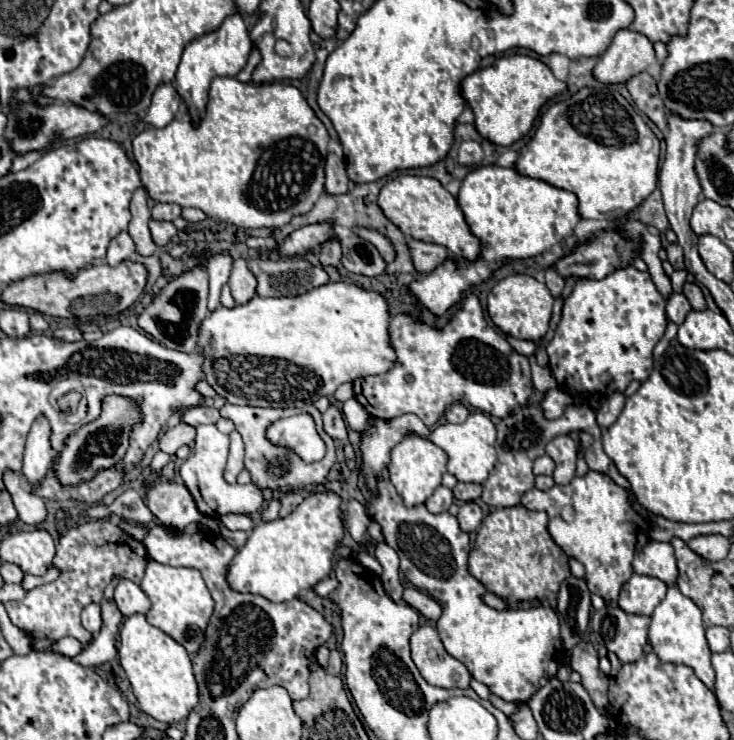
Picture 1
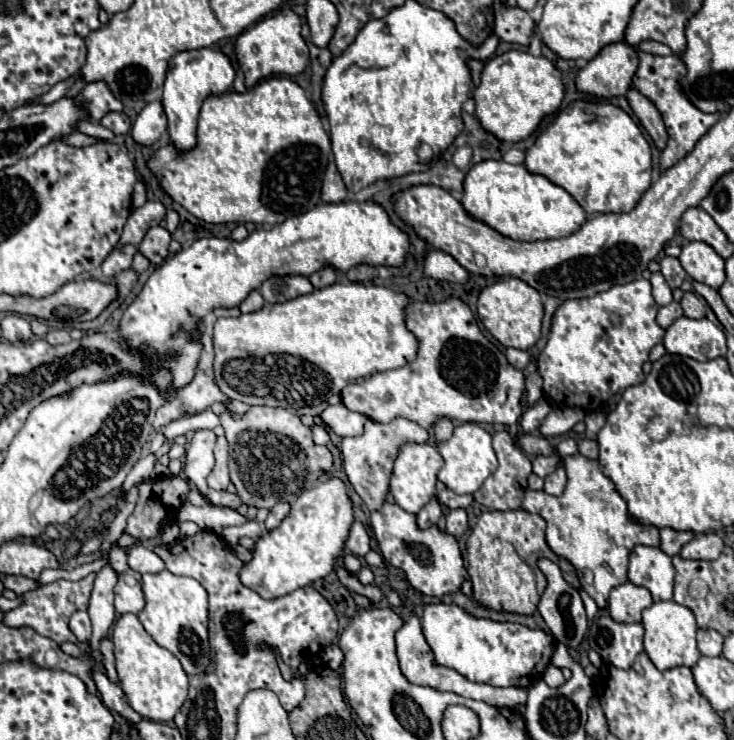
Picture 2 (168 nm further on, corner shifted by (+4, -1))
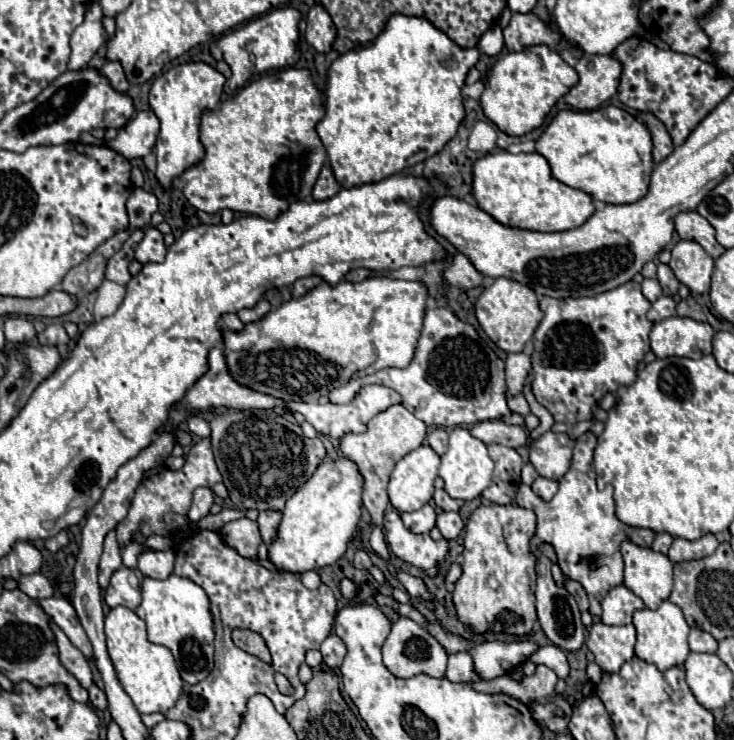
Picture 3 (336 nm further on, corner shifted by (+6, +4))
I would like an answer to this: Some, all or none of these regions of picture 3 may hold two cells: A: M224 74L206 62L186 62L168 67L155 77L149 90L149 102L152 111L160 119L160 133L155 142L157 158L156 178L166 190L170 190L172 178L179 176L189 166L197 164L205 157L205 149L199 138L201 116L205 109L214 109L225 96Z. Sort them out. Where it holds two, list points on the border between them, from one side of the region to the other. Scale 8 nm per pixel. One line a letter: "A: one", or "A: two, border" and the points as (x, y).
A: one

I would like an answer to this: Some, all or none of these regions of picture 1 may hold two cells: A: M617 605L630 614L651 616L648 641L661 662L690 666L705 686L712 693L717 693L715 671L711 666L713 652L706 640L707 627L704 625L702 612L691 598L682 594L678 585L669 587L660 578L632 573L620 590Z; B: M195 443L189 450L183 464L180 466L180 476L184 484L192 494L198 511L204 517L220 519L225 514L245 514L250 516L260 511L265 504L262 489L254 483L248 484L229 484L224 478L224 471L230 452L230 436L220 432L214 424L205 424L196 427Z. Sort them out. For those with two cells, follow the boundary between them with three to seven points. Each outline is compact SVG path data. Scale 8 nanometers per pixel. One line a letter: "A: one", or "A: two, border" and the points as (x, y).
A: two, border (669, 587), (663, 598), (653, 609), (651, 615)
B: one

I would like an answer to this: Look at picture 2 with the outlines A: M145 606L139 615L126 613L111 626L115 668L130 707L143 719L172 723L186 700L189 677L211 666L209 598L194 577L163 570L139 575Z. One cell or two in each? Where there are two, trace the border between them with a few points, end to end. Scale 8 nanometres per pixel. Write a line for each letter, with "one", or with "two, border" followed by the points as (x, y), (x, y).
A: two, border (137, 615), (137, 619), (143, 628), (158, 644), (166, 648), (177, 659), (188, 677)

